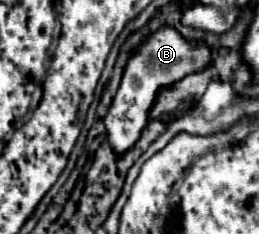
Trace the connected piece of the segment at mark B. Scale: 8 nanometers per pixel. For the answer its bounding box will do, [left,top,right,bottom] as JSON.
[104,27,210,153]

